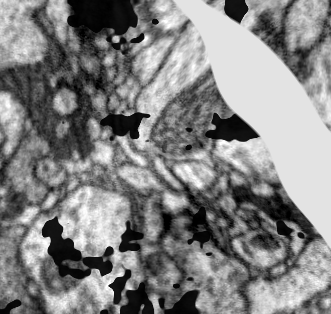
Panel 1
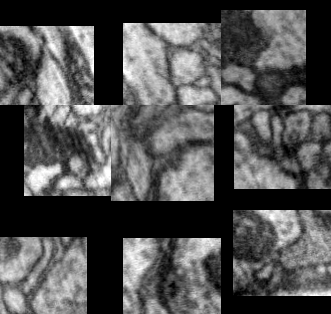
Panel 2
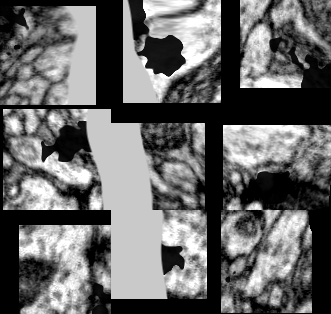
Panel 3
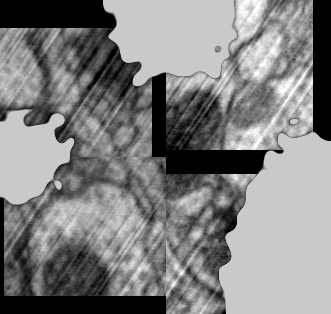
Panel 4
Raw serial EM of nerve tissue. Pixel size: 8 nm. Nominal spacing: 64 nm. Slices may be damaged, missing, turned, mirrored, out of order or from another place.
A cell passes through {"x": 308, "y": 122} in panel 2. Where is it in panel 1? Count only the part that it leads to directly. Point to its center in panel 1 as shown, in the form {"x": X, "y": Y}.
{"x": 52, "y": 176}

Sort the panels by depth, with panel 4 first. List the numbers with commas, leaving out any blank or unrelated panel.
4, 1, 3, 2

